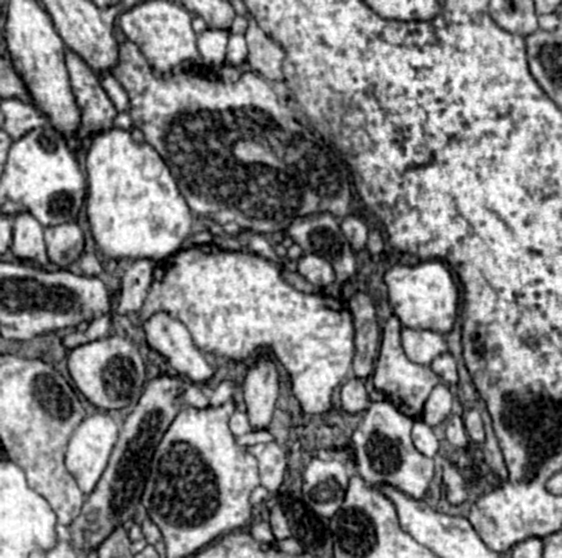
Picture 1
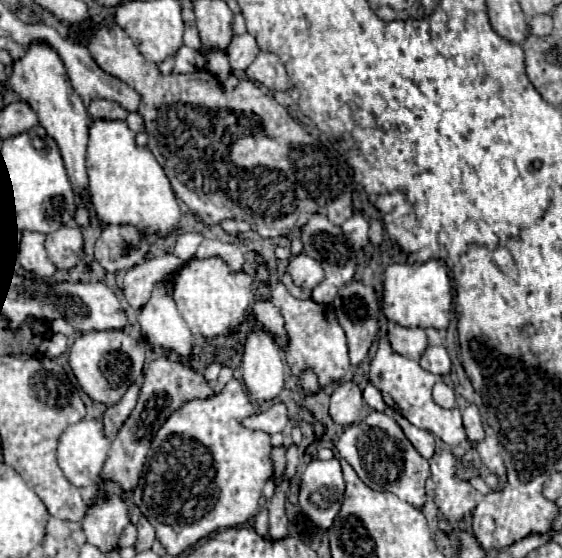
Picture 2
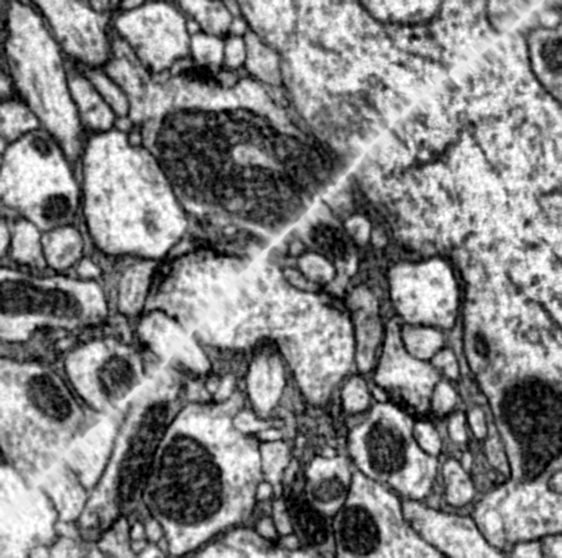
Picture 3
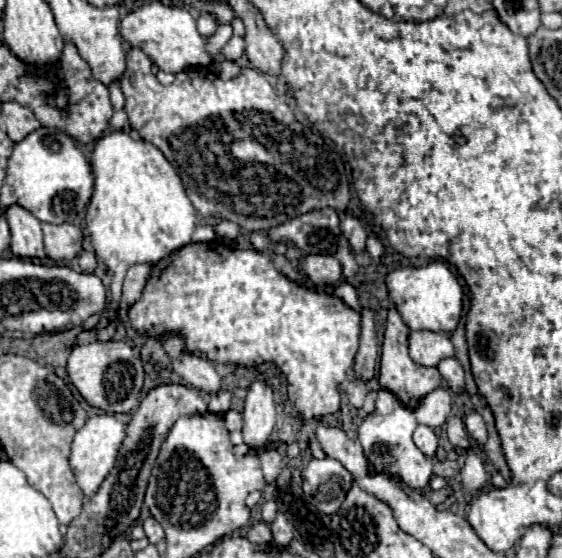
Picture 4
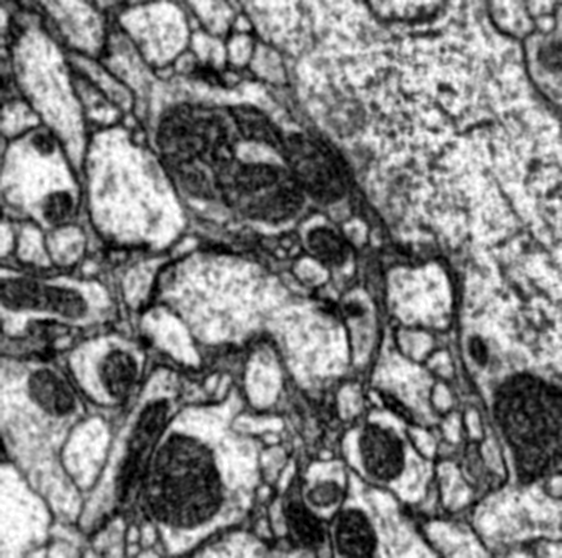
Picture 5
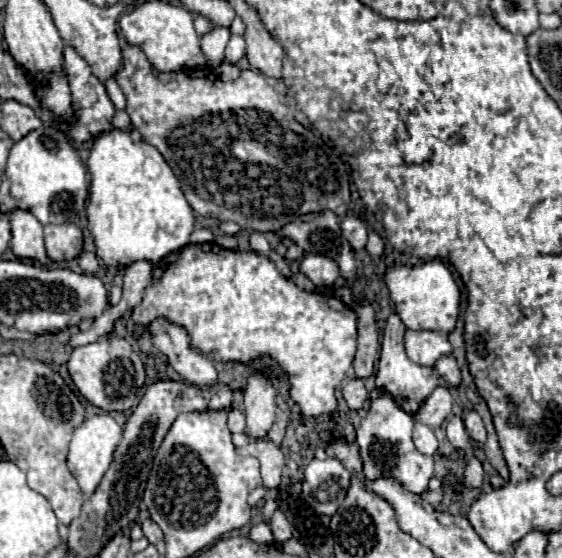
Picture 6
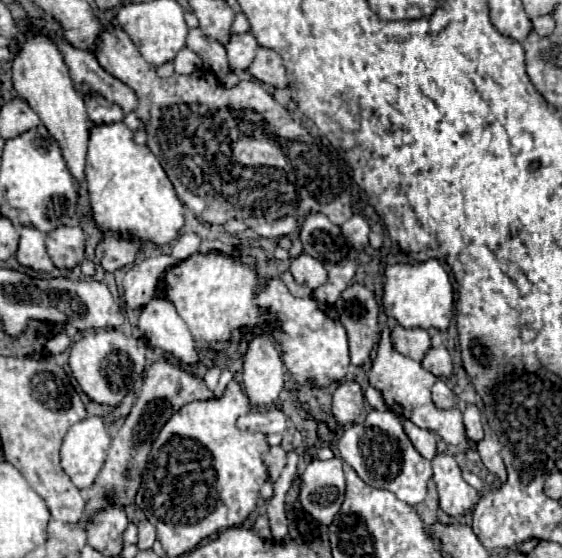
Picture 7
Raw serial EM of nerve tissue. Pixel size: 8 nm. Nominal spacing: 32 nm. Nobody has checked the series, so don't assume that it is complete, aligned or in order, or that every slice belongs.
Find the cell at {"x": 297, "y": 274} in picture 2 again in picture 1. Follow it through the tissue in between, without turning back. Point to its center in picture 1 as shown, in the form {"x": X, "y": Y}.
{"x": 315, "y": 269}

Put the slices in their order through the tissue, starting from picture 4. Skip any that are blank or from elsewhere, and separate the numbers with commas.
4, 6, 1, 3, 5, 7, 2

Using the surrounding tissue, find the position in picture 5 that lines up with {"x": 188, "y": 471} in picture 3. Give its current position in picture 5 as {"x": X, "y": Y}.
{"x": 185, "y": 474}

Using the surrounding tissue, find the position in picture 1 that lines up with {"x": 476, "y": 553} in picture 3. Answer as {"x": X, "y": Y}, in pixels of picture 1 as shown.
{"x": 473, "y": 556}

